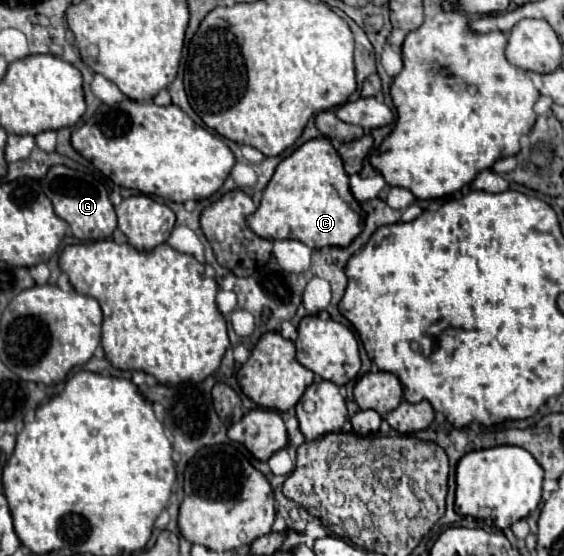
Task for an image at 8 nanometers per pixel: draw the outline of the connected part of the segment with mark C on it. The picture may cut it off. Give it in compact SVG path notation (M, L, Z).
M317 137L303 143L295 153L291 153L277 165L273 179L263 191L259 209L247 219L253 233L261 235L263 239L269 241L297 239L305 243L309 249L321 249L325 245L347 247L361 233L361 221L363 221L363 209L359 201L353 197L349 189L349 175L343 169L343 161L327 137Z

